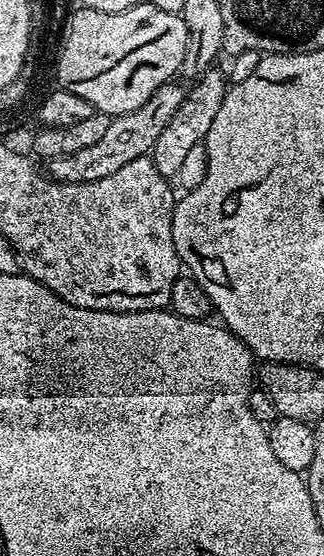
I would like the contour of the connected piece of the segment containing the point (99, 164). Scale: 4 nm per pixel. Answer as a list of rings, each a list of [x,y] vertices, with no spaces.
[[[176,81],[162,84],[149,97],[146,105],[125,115],[110,118],[110,129],[106,129],[106,134],[96,144],[86,145],[86,149],[78,149],[74,153],[66,153],[47,160],[47,174],[58,183],[102,181],[102,177],[110,177],[110,173],[122,169],[122,165],[130,165],[130,161],[148,155],[152,146],[158,141],[158,133],[162,133],[170,117],[178,113],[178,105],[182,105],[185,94],[185,88],[180,88]]]

